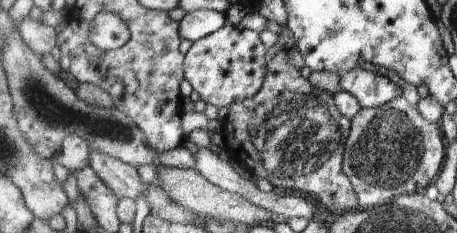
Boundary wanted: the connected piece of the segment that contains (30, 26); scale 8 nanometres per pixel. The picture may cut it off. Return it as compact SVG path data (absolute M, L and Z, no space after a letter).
M29 16L20 23L18 34L23 43L39 58L49 55L56 47L55 30Z

